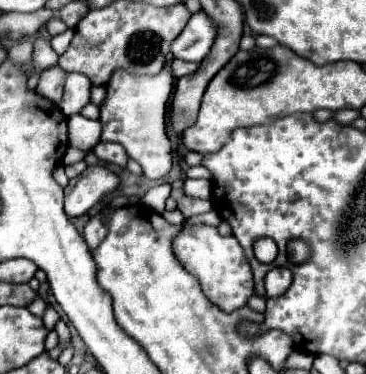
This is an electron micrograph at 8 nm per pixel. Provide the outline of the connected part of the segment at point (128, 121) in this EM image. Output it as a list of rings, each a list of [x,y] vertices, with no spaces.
[[[114,70],[106,84],[106,98],[100,104],[102,142],[118,142],[128,156],[136,160],[144,176],[166,176],[172,170],[172,142],[166,128],[166,106],[174,88],[174,76],[168,70],[160,70],[156,76],[138,76],[128,70]]]

